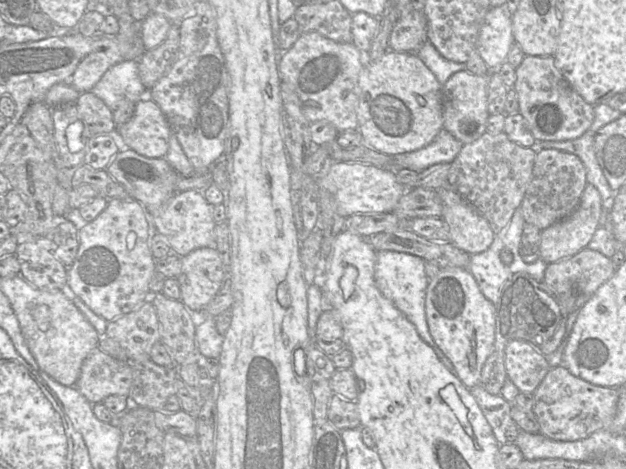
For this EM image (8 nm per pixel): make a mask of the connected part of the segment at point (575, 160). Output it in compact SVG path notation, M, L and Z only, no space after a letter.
M557 149L538 151L532 179L521 203L525 223L544 230L569 217L579 206L586 184L586 169L578 156Z

